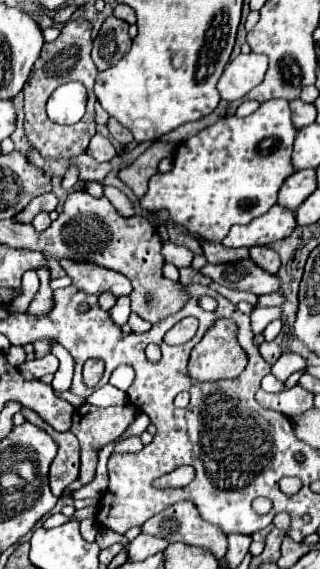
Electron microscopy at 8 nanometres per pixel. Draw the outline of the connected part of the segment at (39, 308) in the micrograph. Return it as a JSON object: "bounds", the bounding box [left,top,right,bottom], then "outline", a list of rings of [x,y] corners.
{"bounds":[27,267,54,315],"outline":[[[40,267],[36,272],[40,280],[40,288],[27,311],[31,315],[47,315],[54,305],[53,290],[49,286],[49,271],[47,267]]]}

